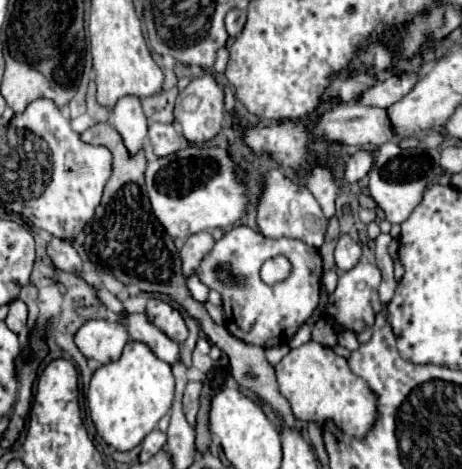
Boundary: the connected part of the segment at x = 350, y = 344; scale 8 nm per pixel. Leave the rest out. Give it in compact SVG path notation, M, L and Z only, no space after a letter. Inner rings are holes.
M347 330L337 333L337 343L350 351L354 351L360 346L354 333Z

